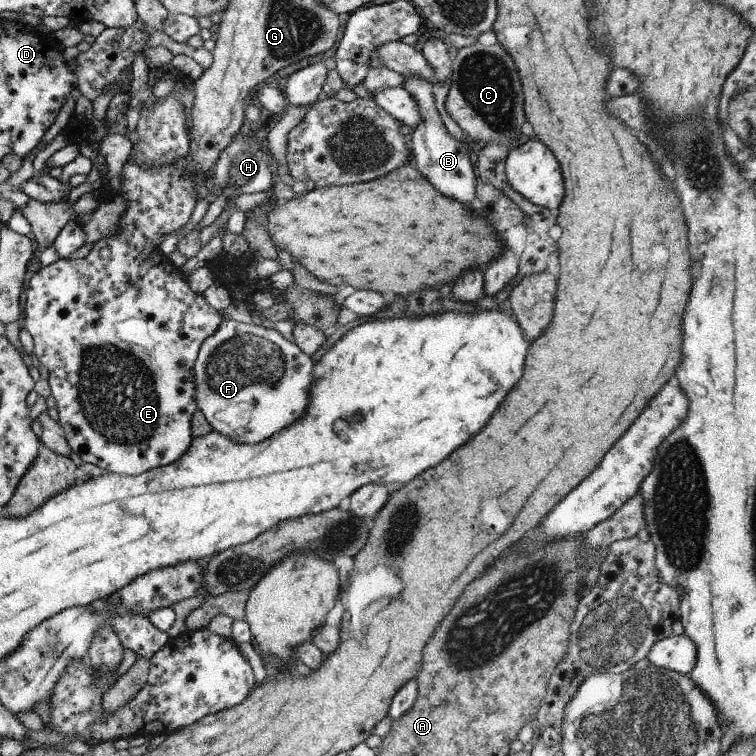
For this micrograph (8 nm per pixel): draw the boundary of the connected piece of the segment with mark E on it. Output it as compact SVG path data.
M133 160L123 164L120 172L120 185L117 196L125 202L125 209L118 220L118 231L115 235L107 235L97 238L88 254L80 260L65 261L58 260L39 270L29 278L25 290L25 304L23 304L23 328L29 332L32 338L32 353L43 368L47 368L47 384L51 396L55 400L55 409L58 414L65 442L72 452L75 452L83 463L87 463L101 470L118 475L135 476L147 472L152 468L167 466L175 460L179 460L185 450L191 444L191 417L195 412L196 404L194 399L193 363L196 359L200 344L211 336L222 321L222 315L214 310L203 299L202 294L195 294L187 286L186 276L171 265L168 257L163 253L159 254L157 248L167 234L181 229L189 220L197 197L201 194L201 182L197 176L190 175L181 169L178 164L165 164L165 166L137 166Z

